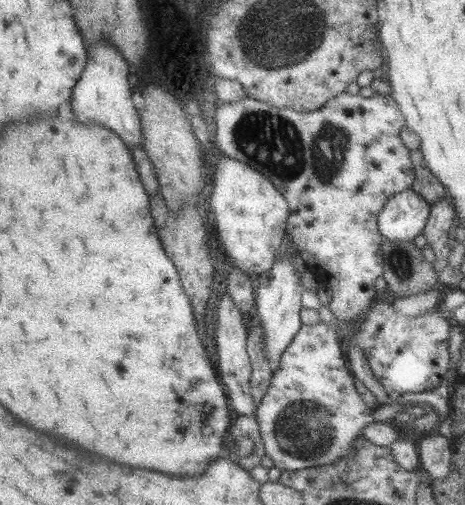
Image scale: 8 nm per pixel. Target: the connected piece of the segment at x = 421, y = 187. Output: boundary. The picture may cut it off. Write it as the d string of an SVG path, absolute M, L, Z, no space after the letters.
M410 150L410 159L414 168L414 179L411 183L411 189L422 196L424 201L428 204L435 204L440 198L445 197L443 186L431 174L431 171L425 166L424 158L421 151Z

